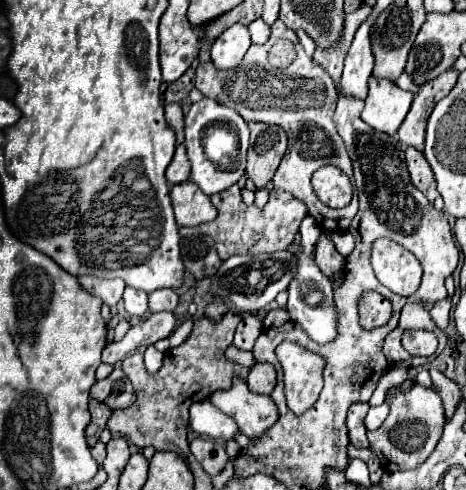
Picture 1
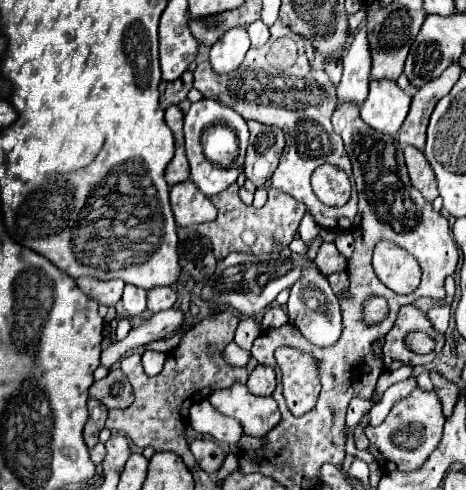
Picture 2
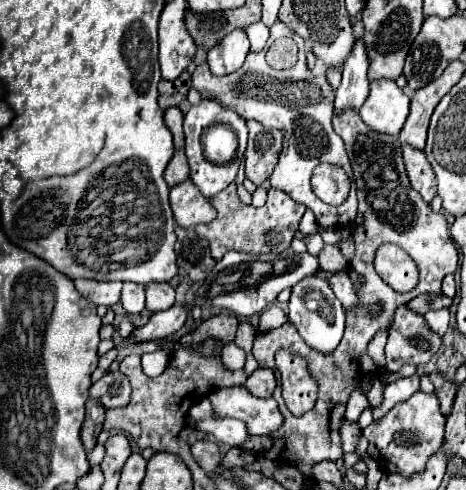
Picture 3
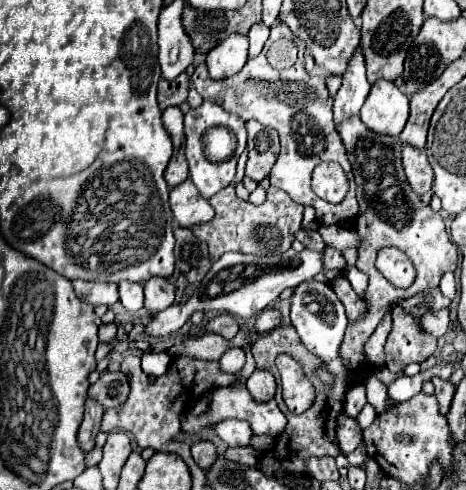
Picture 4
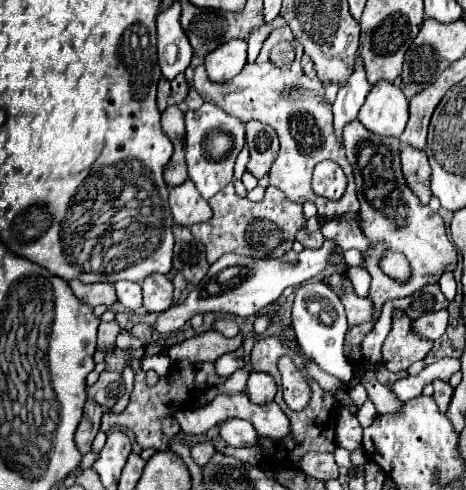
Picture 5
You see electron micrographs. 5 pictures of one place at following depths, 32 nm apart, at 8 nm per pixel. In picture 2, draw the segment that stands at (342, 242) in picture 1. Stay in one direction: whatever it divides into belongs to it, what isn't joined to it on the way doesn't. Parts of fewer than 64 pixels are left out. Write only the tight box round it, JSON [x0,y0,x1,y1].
[335,232,354,258]

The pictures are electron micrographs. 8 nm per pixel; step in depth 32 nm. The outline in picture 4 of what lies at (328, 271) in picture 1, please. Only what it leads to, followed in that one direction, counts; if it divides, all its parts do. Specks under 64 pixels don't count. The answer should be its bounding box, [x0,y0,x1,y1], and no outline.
[323,246,346,270]

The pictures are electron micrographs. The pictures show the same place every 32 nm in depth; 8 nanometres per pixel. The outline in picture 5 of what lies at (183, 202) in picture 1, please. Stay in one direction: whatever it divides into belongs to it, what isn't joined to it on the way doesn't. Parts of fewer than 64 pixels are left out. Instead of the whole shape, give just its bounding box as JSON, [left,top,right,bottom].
[170,180,212,226]

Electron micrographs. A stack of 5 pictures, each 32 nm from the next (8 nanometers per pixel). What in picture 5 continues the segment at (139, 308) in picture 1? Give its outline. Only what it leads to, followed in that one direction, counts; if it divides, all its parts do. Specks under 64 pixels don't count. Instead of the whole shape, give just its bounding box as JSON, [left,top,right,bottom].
[116,282,142,312]

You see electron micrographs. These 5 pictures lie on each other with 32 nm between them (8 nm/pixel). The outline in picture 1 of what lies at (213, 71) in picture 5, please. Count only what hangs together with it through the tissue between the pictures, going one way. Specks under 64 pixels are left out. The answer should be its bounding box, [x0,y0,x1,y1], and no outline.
[212,24,250,70]

